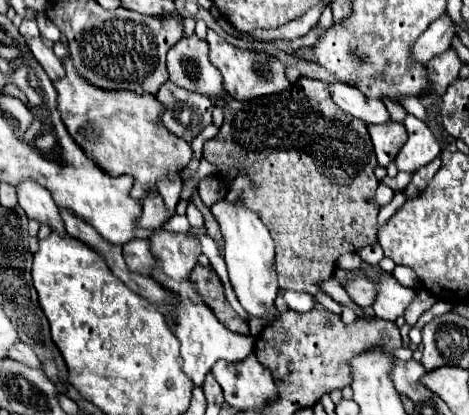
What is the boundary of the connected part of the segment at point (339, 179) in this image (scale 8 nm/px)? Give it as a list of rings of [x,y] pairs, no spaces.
[[[298,78],[288,92],[248,102],[238,102],[226,92],[224,98],[224,128],[220,128],[216,142],[204,142],[204,158],[218,166],[218,178],[226,190],[232,190],[236,176],[252,180],[256,190],[238,192],[238,202],[260,216],[276,242],[280,288],[316,294],[320,292],[320,282],[332,278],[338,256],[358,252],[376,242],[376,216],[380,206],[374,200],[378,188],[374,168],[378,164],[366,124],[348,116],[342,108],[336,108],[326,82],[312,78]]]

